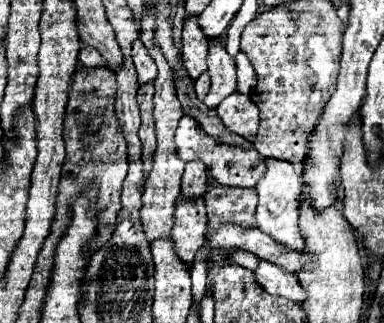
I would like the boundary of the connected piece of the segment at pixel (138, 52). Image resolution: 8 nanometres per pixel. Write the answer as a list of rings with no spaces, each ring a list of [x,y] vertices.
[[[141,40],[133,42],[133,62],[135,62],[135,68],[137,68],[137,82],[139,82],[139,86],[149,84],[149,82],[155,80],[157,66],[155,66],[153,58],[149,56],[149,52],[143,46]]]

